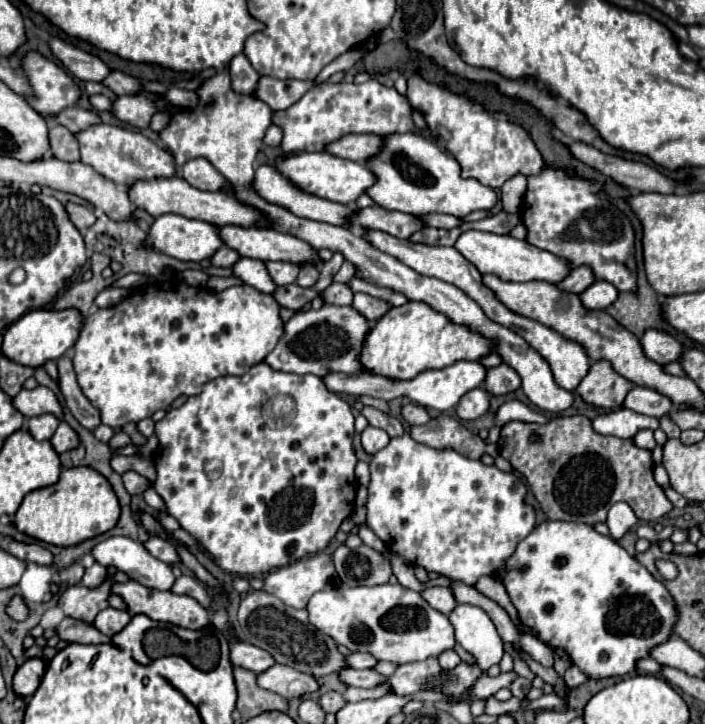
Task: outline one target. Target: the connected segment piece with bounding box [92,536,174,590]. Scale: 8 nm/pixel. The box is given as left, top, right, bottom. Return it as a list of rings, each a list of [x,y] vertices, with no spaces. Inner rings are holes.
[[[114,536],[98,542],[92,548],[92,556],[102,566],[112,566],[126,572],[130,580],[140,582],[152,590],[170,590],[174,584],[172,568],[156,560],[140,542],[128,536]]]

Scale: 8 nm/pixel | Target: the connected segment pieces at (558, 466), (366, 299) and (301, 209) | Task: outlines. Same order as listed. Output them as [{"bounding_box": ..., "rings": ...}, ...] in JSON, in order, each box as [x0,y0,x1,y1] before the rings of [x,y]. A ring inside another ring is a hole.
[{"bounding_box":[498,416,672,526],"rings":[[[558,416],[546,426],[526,424],[526,422],[508,422],[502,428],[498,450],[500,450],[500,456],[504,456],[512,464],[512,468],[526,478],[534,498],[540,502],[542,512],[550,520],[582,522],[582,524],[594,526],[598,522],[606,522],[606,514],[610,506],[616,502],[630,504],[636,516],[648,522],[660,520],[672,510],[670,500],[664,496],[664,490],[654,480],[654,462],[652,462],[650,450],[636,448],[630,440],[622,440],[616,436],[602,436],[594,432],[586,416],[570,416],[570,418]],[[532,432],[538,432],[542,440],[530,442],[528,436]]]},{"bounding_box":[352,292,392,322],"rings":[[[356,292],[354,302],[352,302],[352,308],[358,310],[368,322],[376,322],[376,320],[380,320],[392,306],[390,306],[388,300],[382,300],[382,298],[364,294],[364,292]]]},{"bounding_box":[254,166,352,226],"rings":[[[260,166],[254,176],[254,188],[264,200],[272,204],[280,204],[294,212],[296,216],[318,220],[318,222],[328,222],[336,226],[346,224],[346,216],[352,212],[344,204],[336,204],[312,194],[302,192],[296,188],[292,182],[288,182],[274,166]]]}]

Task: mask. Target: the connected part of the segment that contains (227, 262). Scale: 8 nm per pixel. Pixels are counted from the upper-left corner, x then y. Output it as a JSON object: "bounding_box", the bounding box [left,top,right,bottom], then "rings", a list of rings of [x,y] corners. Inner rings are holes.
{"bounding_box":[210,246,240,268],"rings":[[[222,246],[222,248],[216,250],[216,254],[210,258],[210,262],[212,262],[212,266],[226,266],[226,268],[230,268],[238,258],[240,258],[240,254],[236,250],[232,250],[228,246]]]}

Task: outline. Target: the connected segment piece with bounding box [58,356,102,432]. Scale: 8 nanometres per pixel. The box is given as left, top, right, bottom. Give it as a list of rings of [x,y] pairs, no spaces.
[[[68,356],[58,358],[58,370],[60,370],[58,384],[60,384],[60,390],[64,394],[68,410],[74,414],[74,418],[84,428],[88,428],[90,432],[94,432],[102,424],[100,410],[82,394],[78,382],[76,382],[76,374],[72,370],[72,360]]]

